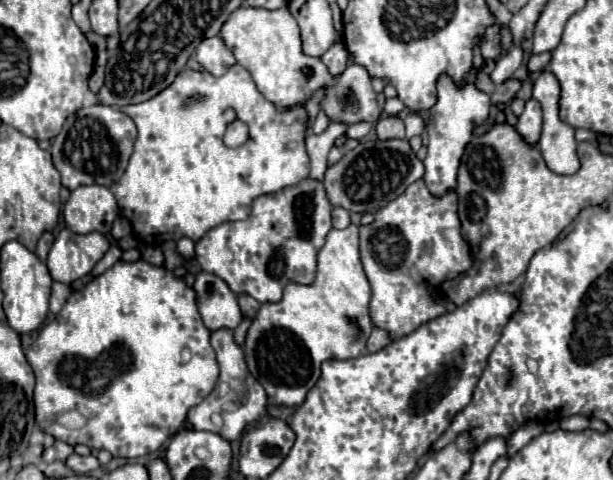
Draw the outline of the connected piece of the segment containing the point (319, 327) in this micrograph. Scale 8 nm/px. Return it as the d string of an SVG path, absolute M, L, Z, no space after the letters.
M347 226L345 230L331 230L327 234L327 242L319 252L317 260L317 276L313 284L301 286L301 284L287 284L283 292L283 300L277 304L263 304L257 312L243 350L245 360L251 370L251 374L259 380L259 384L265 388L271 404L283 404L283 406L301 406L305 402L307 390L315 386L315 382L321 376L321 364L325 360L347 360L357 358L363 354L367 346L367 338L371 336L371 330L375 328L369 314L369 302L371 302L371 286L361 266L359 256L359 230L357 226Z

